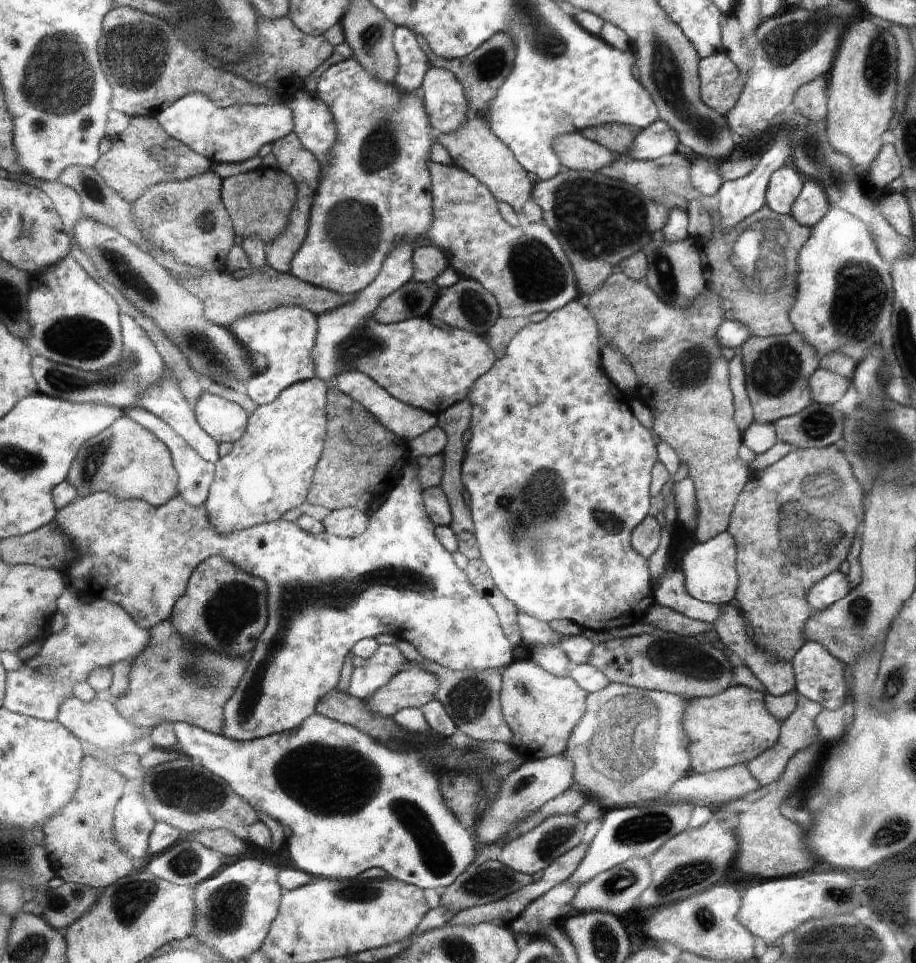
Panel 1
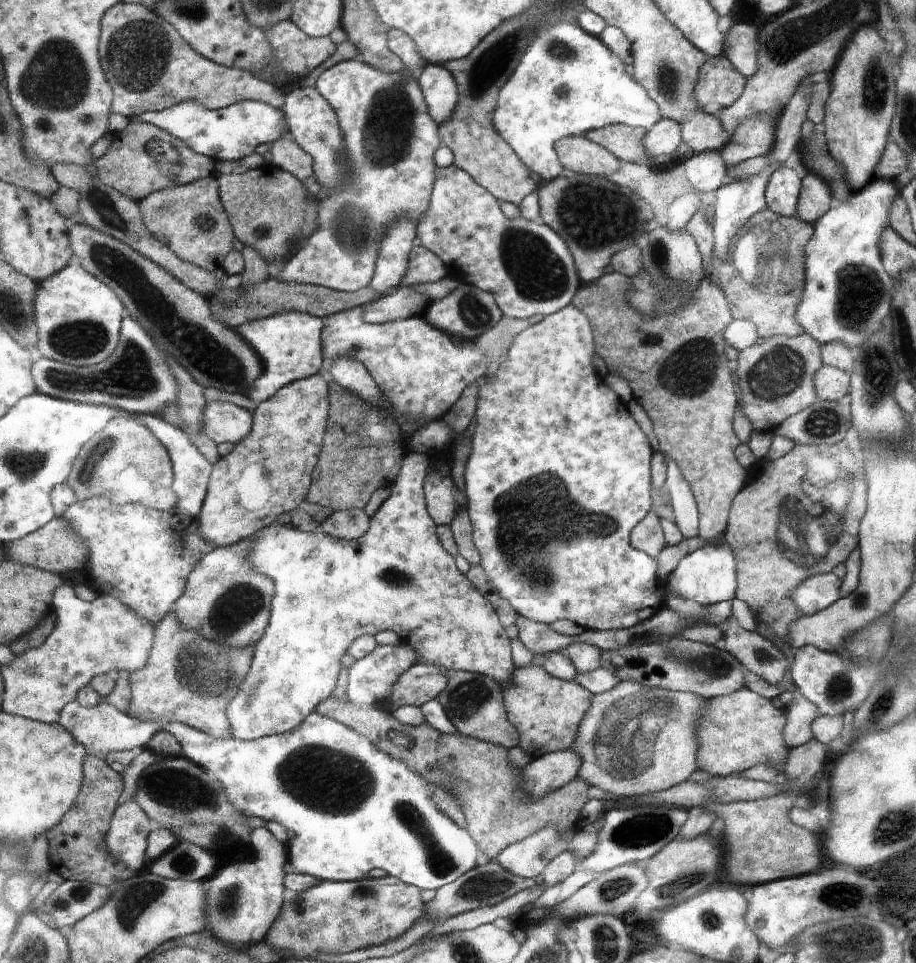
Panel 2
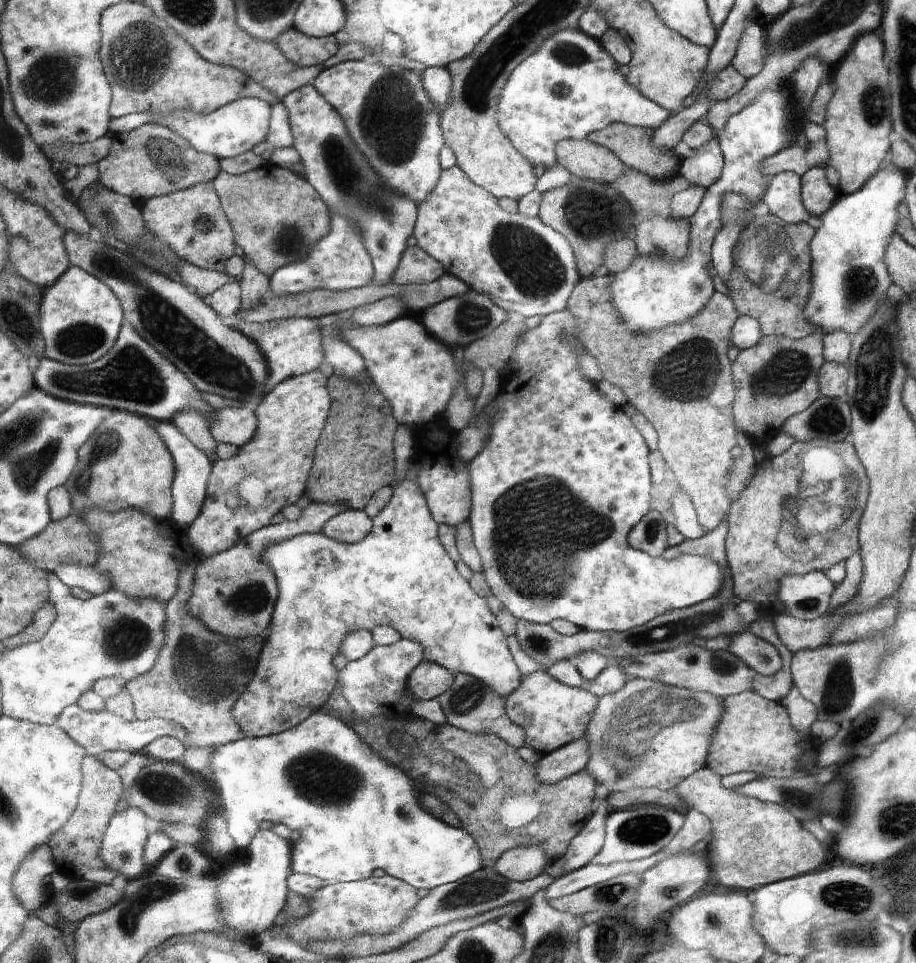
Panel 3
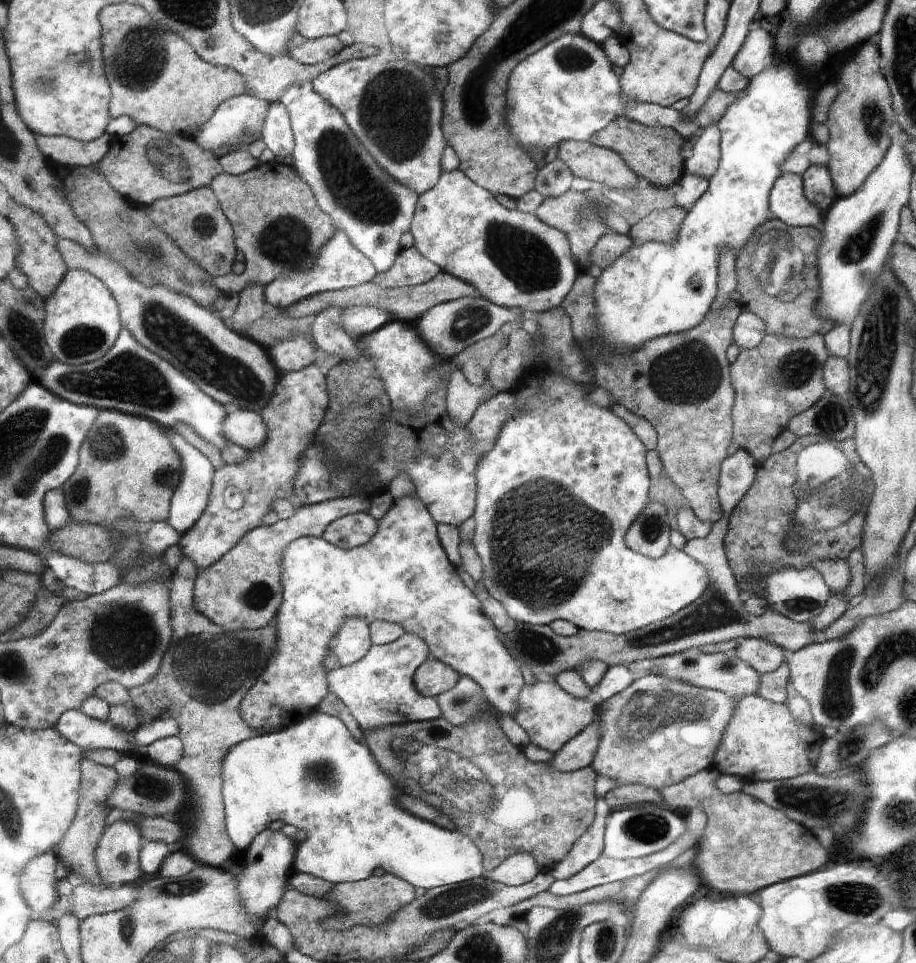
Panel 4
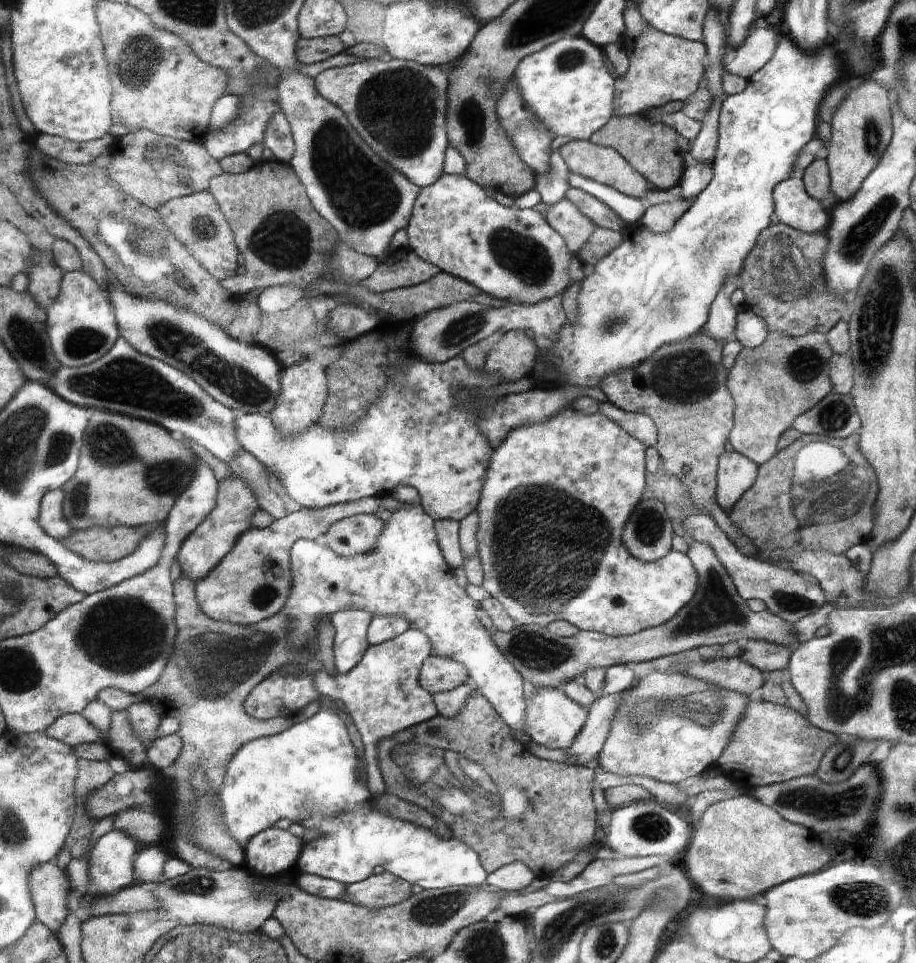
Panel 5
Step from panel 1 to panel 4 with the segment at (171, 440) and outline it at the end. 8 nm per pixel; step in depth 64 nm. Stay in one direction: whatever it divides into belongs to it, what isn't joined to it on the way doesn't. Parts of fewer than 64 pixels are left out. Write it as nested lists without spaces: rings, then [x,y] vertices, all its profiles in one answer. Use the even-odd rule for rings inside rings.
[[[164,427],[164,430],[168,432],[170,440],[178,448],[178,452],[182,456],[182,466],[184,466],[184,478],[182,478],[178,490],[176,490],[169,520],[169,523],[184,536],[198,524],[200,518],[206,514],[208,506],[210,506],[217,468],[214,466],[212,460],[202,450],[196,448],[191,442],[188,442],[178,429]]]

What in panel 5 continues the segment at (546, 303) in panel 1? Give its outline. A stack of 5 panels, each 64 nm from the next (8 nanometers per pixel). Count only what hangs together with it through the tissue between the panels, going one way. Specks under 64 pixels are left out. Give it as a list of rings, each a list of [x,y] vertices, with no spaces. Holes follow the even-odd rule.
[[[443,174],[434,184],[421,190],[406,228],[406,236],[411,250],[426,262],[474,284],[496,300],[508,300],[509,304],[534,306],[542,300],[558,296],[572,285],[569,267],[574,255],[544,214],[532,209],[503,206],[466,175]]]

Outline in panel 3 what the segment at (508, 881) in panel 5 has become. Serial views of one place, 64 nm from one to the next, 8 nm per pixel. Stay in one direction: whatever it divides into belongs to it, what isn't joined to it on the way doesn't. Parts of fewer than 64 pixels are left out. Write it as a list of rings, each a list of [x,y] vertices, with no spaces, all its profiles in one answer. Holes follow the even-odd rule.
[[[532,842],[530,846],[520,846],[520,848],[514,848],[514,850],[508,850],[502,854],[499,860],[494,862],[494,872],[500,874],[503,878],[508,878],[508,880],[524,882],[542,874],[549,861],[550,858],[548,858],[548,854],[540,848],[540,844],[534,844],[534,842]]]

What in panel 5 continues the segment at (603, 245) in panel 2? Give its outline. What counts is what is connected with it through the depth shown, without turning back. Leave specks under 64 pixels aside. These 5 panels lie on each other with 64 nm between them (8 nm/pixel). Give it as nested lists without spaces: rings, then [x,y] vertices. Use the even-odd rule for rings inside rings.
[[[566,197],[552,206],[546,206],[540,202],[532,210],[544,214],[544,218],[564,238],[568,250],[574,256],[588,244],[588,240],[592,238],[592,232],[596,230],[590,218]]]

